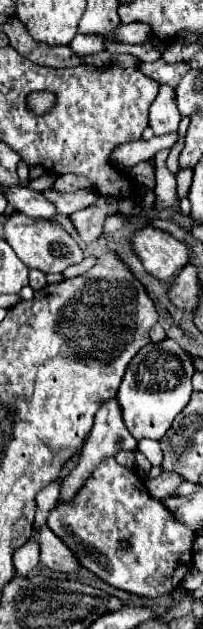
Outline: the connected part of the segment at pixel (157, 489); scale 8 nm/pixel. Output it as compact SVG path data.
M162 471L162 475L156 477L154 481L146 481L146 487L148 487L152 497L164 499L164 497L174 497L176 495L176 487L180 485L180 481L182 481L182 477L178 473Z

